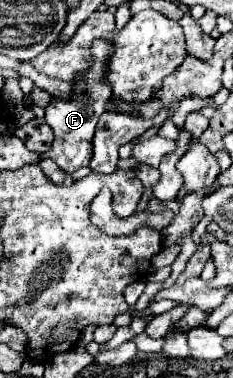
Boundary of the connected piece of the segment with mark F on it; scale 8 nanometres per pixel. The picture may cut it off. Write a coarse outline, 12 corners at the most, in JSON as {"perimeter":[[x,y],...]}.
{"perimeter":[[95,39],[71,97],[51,97],[51,157],[65,173],[91,161],[107,109],[111,43]]}

